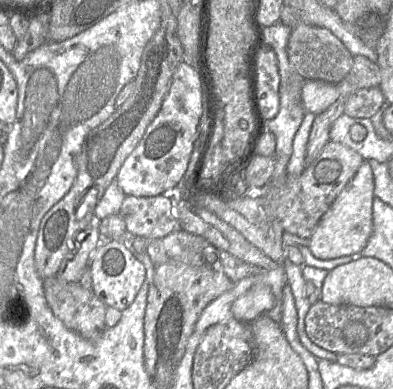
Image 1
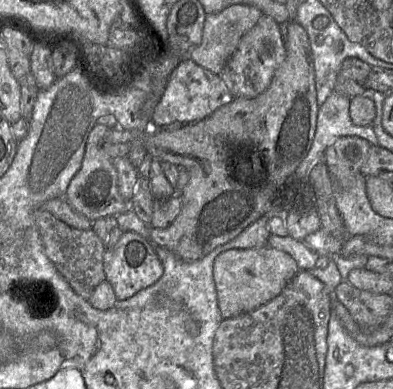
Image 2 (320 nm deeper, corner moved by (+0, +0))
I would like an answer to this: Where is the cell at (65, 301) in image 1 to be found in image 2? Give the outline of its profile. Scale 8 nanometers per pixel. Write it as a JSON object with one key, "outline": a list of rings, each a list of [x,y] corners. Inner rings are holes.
{"outline":[[[42,208],[35,211],[34,220],[47,257],[72,290],[82,298],[89,300],[95,288],[105,280],[103,255],[106,249],[103,241],[92,229],[73,228]]]}

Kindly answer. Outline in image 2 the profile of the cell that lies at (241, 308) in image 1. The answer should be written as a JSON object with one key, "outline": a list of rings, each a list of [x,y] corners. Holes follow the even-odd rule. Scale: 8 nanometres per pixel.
{"outline":[[[264,246],[251,249],[230,249],[217,256],[213,277],[218,306],[223,319],[250,312],[278,296],[299,272],[295,259],[288,253]]]}

